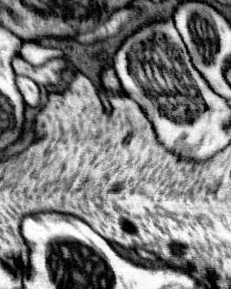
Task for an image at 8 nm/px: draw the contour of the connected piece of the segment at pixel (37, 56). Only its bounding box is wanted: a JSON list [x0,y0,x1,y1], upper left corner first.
[20,42,65,66]

